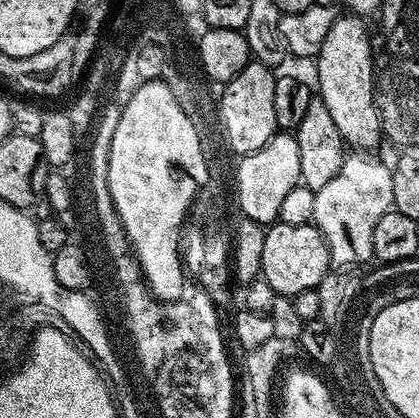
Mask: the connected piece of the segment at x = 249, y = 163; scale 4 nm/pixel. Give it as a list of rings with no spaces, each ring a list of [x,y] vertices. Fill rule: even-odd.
[[[278,132],[273,135],[263,148],[250,154],[240,155],[235,173],[238,184],[238,204],[240,213],[246,219],[272,224],[279,219],[279,207],[287,197],[291,188],[301,182],[301,164],[297,135],[293,132]]]

